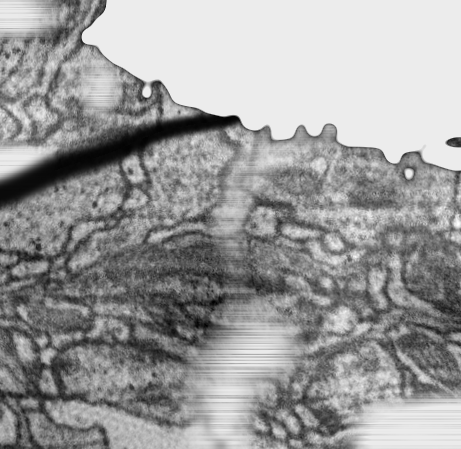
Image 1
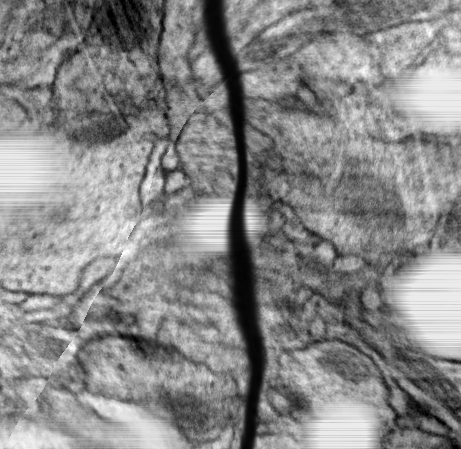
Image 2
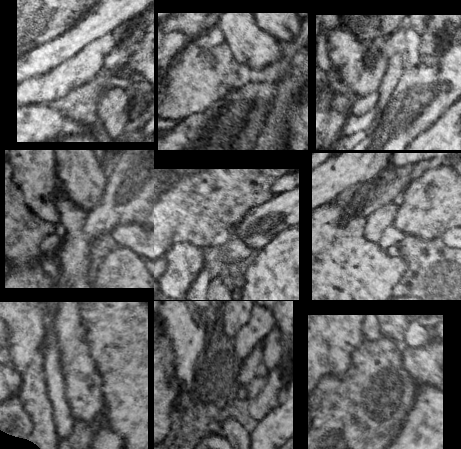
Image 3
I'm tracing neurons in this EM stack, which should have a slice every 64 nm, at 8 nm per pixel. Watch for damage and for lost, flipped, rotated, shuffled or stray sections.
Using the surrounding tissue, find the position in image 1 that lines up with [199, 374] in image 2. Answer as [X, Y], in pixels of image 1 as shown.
[163, 366]

